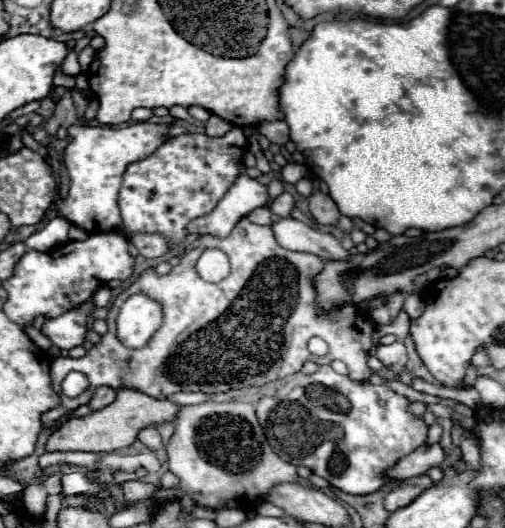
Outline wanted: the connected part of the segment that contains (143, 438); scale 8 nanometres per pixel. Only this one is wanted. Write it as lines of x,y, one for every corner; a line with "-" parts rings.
147,427
147,429
143,429
143,431
139,433
137,439
139,439
143,445
147,445
151,451
159,451
159,449
165,447
163,441
161,441
161,435
157,433
155,427

